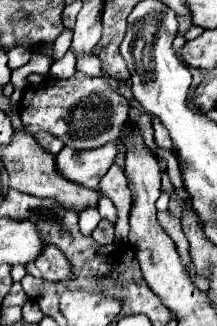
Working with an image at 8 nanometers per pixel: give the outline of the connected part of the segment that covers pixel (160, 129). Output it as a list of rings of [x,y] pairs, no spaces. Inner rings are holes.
[[[157,117],[152,118],[152,127],[154,130],[154,144],[156,144],[158,148],[172,148],[172,140],[170,140],[170,136],[168,136],[168,130],[164,128],[164,125]]]

